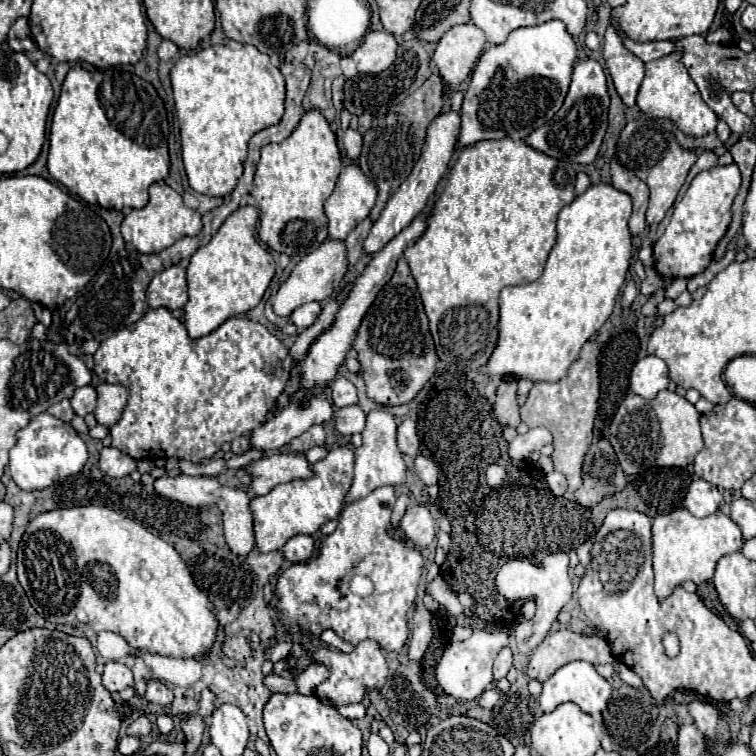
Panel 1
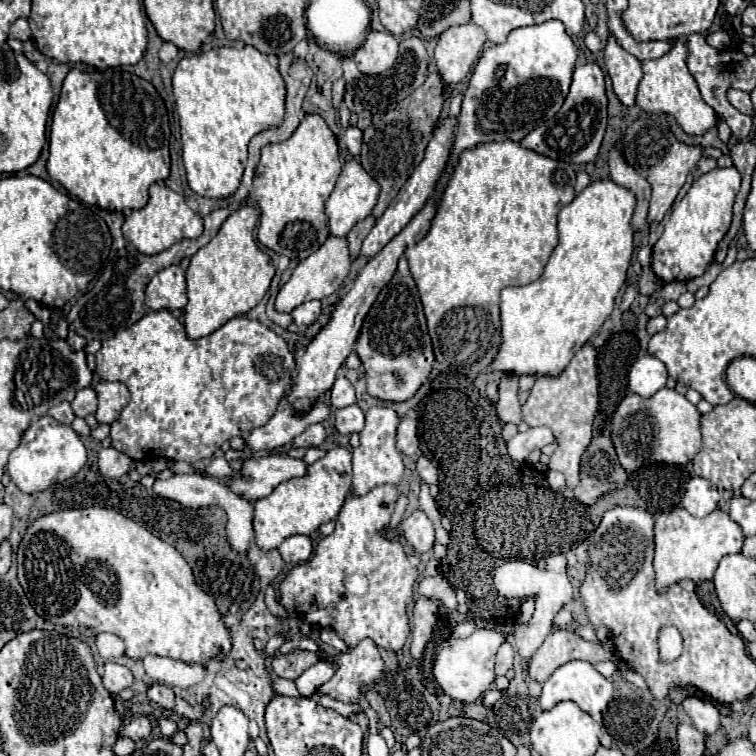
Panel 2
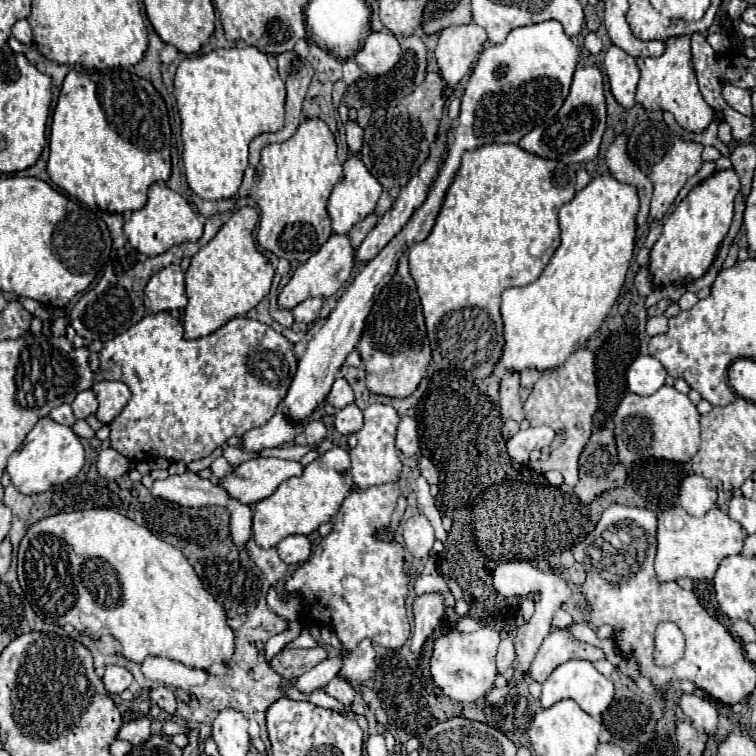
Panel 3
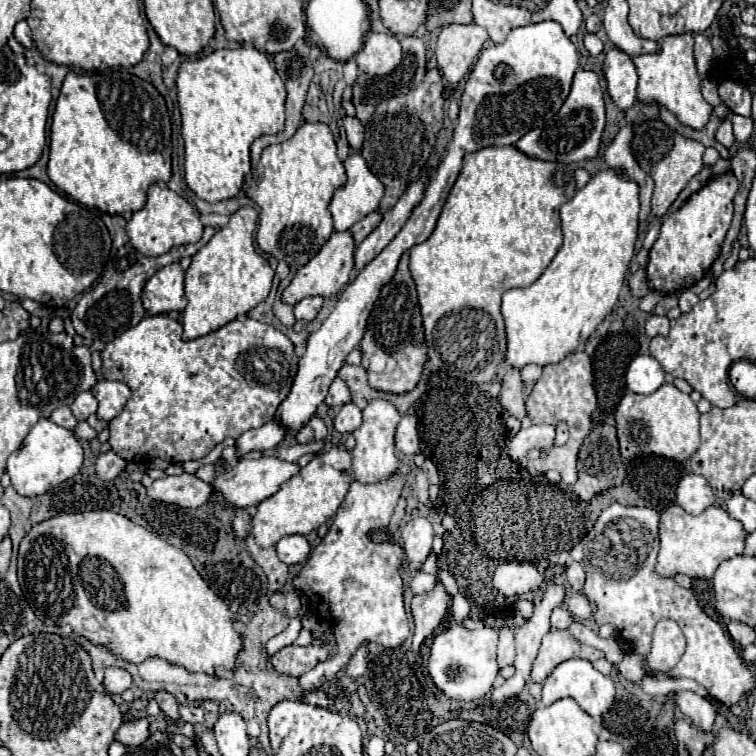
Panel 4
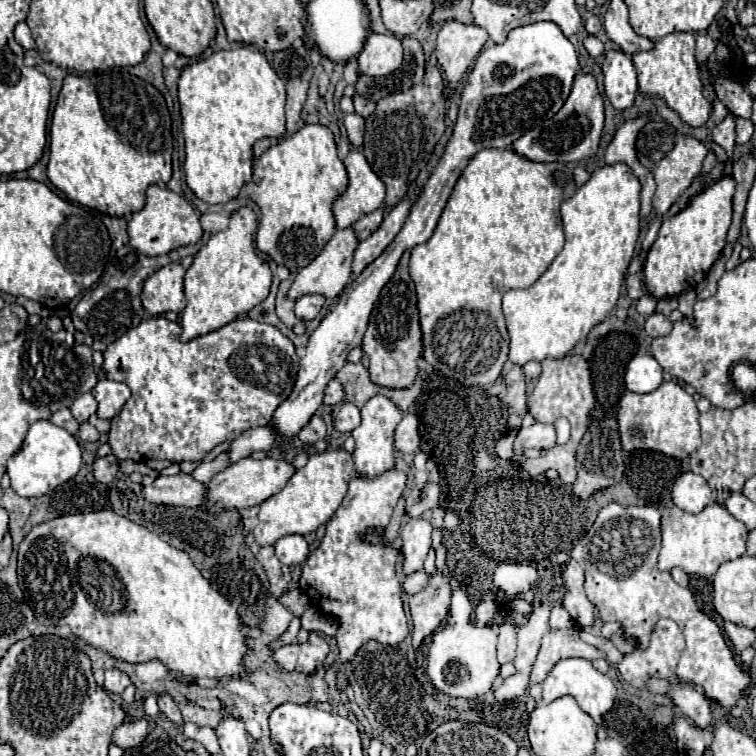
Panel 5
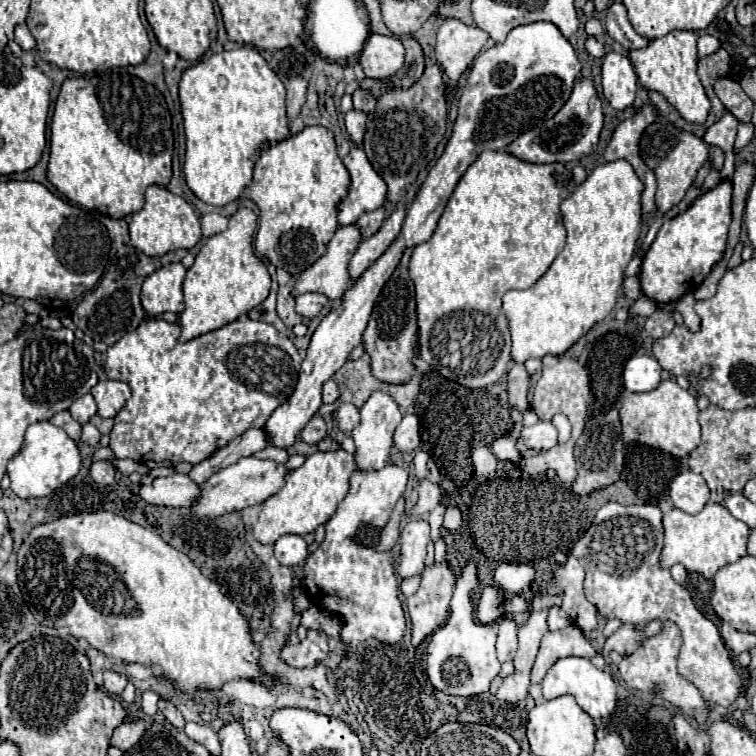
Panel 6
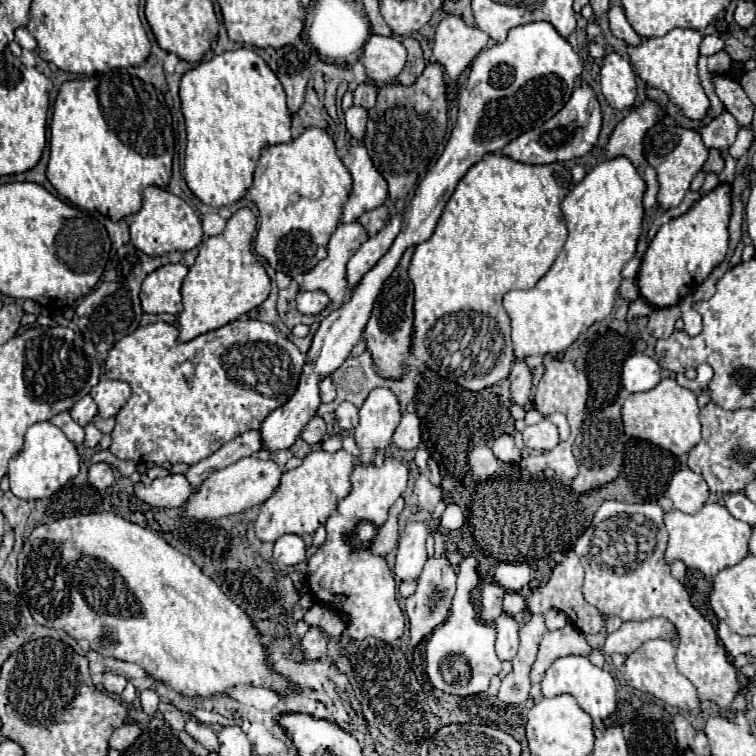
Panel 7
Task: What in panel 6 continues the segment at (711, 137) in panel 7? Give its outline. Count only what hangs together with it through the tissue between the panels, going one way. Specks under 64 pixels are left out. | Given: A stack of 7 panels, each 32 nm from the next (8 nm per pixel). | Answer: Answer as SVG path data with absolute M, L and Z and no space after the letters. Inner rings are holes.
M726 112L714 126L710 126L704 134L704 142L706 144L716 144L720 146L726 155L726 161L728 167L723 167L720 170L721 180L732 180L732 176L735 172L735 156L734 156L734 140L736 140L736 126L738 126L738 120Z

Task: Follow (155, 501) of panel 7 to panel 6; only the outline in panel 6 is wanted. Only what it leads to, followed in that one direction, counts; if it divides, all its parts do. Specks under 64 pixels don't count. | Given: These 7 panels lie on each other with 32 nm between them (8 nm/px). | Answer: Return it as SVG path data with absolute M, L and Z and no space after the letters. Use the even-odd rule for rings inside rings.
M188 474L156 478L150 486L140 486L140 496L156 506L192 506L200 498L200 486Z

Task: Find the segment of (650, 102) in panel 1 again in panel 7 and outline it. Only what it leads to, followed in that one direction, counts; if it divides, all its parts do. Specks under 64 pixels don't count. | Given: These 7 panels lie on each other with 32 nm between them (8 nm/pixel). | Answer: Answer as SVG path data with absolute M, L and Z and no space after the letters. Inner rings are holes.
M676 28L668 32L662 38L646 38L642 46L628 48L630 62L636 68L638 76L646 86L662 90L672 104L676 104L682 114L690 120L702 120L708 112L708 96L702 90L700 78L698 78L698 46L700 46L700 32L696 30L684 30Z

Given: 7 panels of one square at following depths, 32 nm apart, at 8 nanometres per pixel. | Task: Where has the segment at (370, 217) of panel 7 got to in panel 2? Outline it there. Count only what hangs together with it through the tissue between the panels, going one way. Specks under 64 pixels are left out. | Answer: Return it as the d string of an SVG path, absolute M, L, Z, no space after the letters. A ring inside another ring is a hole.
M368 216L368 218L364 218L360 224L356 224L356 228L352 228L352 232L348 232L346 240L348 240L348 248L350 248L350 258L352 258L352 260L356 260L356 258L360 256L360 246L362 246L362 242L364 242L364 238L368 236L368 232L372 230L374 222L376 222L376 220L374 220L372 216Z

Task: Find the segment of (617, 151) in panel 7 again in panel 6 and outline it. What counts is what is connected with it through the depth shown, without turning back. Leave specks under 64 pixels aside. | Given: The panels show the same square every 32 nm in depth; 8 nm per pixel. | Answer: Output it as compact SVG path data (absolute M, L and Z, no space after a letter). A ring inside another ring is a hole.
M644 106L636 116L624 120L610 144L604 150L604 158L606 162L614 162L614 160L626 160L630 162L630 166L634 168L636 176L642 180L644 184L644 192L642 192L642 212L648 214L654 208L654 192L656 192L656 178L652 176L652 170L640 160L638 154L638 140L640 140L640 132L652 124L656 118L656 108L652 106Z

